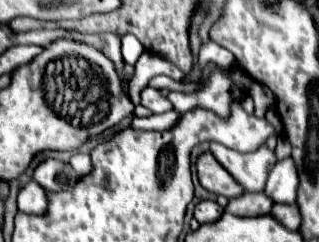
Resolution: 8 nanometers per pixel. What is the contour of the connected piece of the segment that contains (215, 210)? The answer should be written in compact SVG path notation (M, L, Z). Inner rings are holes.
M203 200L195 206L195 218L199 224L207 224L207 222L215 222L219 220L223 214L223 208L217 202L211 200Z

